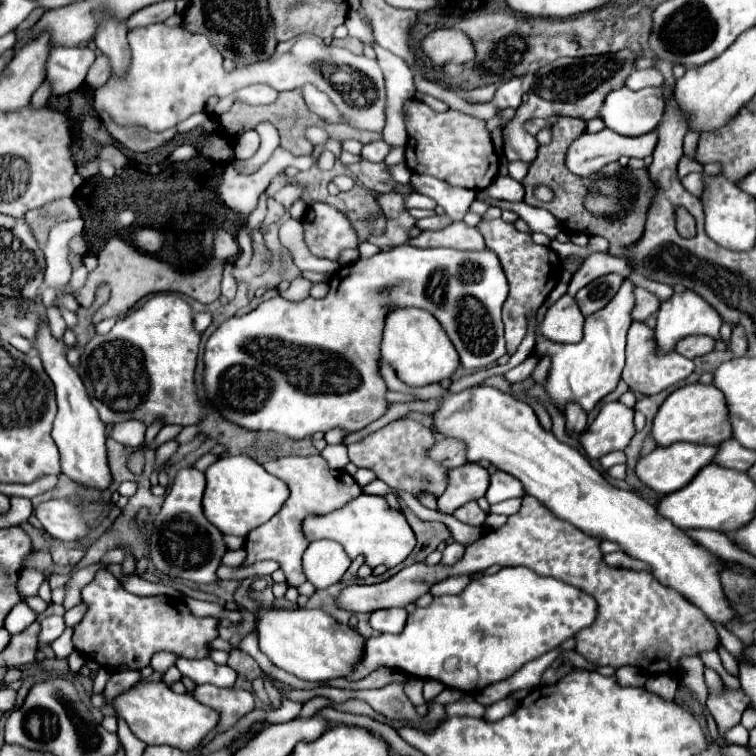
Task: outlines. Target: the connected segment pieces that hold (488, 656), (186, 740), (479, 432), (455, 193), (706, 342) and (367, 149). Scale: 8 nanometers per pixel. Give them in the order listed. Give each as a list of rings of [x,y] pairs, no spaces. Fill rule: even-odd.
[[[524,566],[502,568],[494,576],[478,576],[456,596],[438,596],[426,608],[416,608],[408,614],[406,626],[400,634],[380,634],[378,638],[368,638],[364,648],[364,658],[356,666],[348,680],[362,680],[372,670],[386,666],[404,670],[416,678],[434,678],[448,688],[462,690],[466,694],[478,694],[486,686],[510,678],[526,662],[540,658],[552,648],[560,646],[564,640],[574,638],[582,628],[588,628],[596,620],[596,600],[552,576],[540,576]]]
[[[142,680],[140,684],[134,684],[126,692],[118,694],[116,698],[108,700],[102,692],[91,697],[95,707],[110,704],[118,718],[122,718],[136,738],[140,738],[146,744],[168,744],[180,750],[192,750],[196,748],[204,736],[216,728],[218,724],[218,712],[200,704],[192,694],[176,694],[172,692],[162,680]]]
[[[380,360],[380,370],[388,382],[388,390],[416,394],[420,400],[442,398],[434,416],[436,428],[446,436],[464,440],[468,444],[466,456],[470,462],[492,462],[498,470],[516,476],[524,484],[526,494],[536,496],[558,518],[572,522],[586,534],[618,542],[628,556],[648,562],[658,582],[680,592],[688,602],[704,610],[712,622],[724,624],[736,618],[720,586],[718,574],[724,566],[716,562],[716,556],[704,546],[698,546],[680,528],[672,526],[672,522],[660,516],[646,500],[608,484],[576,448],[560,442],[552,432],[546,432],[540,426],[532,406],[490,386],[472,386],[458,394],[450,394],[440,384],[410,388],[398,380],[384,360]]]
[[[412,174],[412,186],[416,188],[416,192],[434,198],[454,222],[460,222],[464,218],[464,214],[468,212],[470,204],[476,198],[474,190],[454,188],[454,186],[438,180],[438,178],[426,176],[426,174]]]
[[[688,336],[676,344],[676,352],[686,358],[704,356],[712,350],[714,350],[714,338],[710,338],[710,336]]]
[[[376,140],[376,142],[362,146],[362,158],[370,160],[370,162],[384,162],[388,152],[390,152],[390,148],[386,146],[384,140]]]

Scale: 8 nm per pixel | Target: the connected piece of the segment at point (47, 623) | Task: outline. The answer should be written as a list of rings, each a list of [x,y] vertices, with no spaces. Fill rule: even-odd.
[[[48,616],[40,622],[40,634],[38,640],[44,644],[52,644],[62,632],[64,632],[64,618],[62,616]]]

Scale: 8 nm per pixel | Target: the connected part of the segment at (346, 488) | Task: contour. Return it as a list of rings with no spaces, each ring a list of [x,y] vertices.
[[[286,456],[286,458],[276,458],[268,460],[264,468],[278,476],[288,488],[290,496],[284,502],[282,510],[264,526],[252,530],[246,538],[244,550],[246,550],[246,560],[242,566],[250,566],[260,560],[276,560],[280,568],[284,570],[288,584],[290,586],[300,586],[306,578],[302,572],[302,554],[308,548],[308,538],[304,536],[302,522],[310,514],[330,514],[338,510],[340,506],[348,504],[356,496],[362,494],[362,488],[356,484],[356,480],[350,480],[350,474],[344,470],[330,470],[326,460],[322,456]]]

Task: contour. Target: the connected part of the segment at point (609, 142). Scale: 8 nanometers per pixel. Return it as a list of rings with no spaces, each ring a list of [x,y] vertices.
[[[604,128],[596,134],[586,132],[580,138],[576,138],[576,142],[572,142],[572,146],[568,148],[566,166],[578,176],[588,176],[604,168],[608,162],[616,162],[620,156],[646,158],[654,152],[656,142],[656,132],[636,138],[622,136],[610,128]]]

